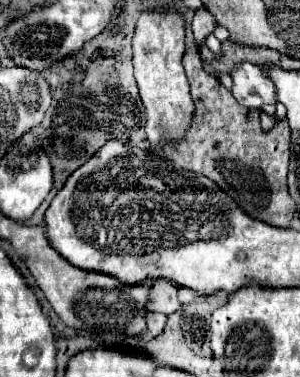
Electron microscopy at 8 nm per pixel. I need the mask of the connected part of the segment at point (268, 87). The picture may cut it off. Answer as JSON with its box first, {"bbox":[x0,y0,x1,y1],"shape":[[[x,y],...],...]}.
{"bbox":[231,61,277,107],"shape":[[[243,61],[233,67],[231,71],[233,79],[233,97],[241,101],[243,107],[263,107],[265,103],[277,103],[275,101],[275,87],[269,77],[261,73],[259,65],[253,65],[249,61]]]}

